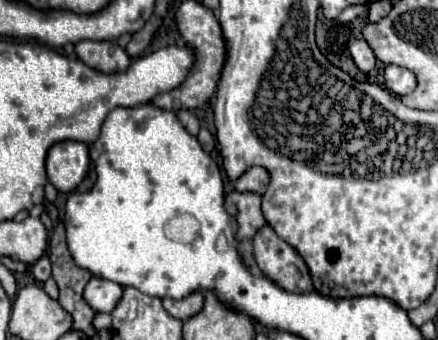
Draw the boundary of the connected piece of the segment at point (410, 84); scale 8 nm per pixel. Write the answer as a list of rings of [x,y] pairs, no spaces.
[[[387,66],[383,76],[385,76],[387,90],[393,92],[395,96],[405,96],[405,94],[413,92],[417,86],[415,74],[409,72],[407,68],[401,68],[401,66]]]

